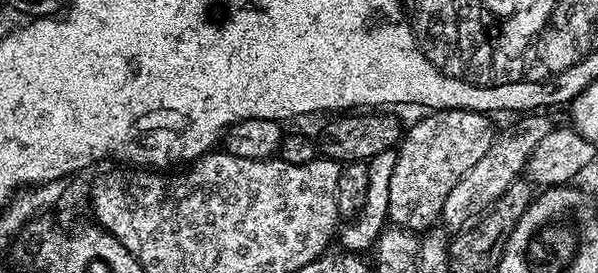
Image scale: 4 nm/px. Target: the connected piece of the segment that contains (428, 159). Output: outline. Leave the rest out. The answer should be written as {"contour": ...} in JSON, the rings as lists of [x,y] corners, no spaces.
{"contour":[[[434,110],[426,119],[421,119],[413,128],[404,132],[403,138],[396,148],[397,160],[395,173],[391,173],[391,201],[389,202],[389,223],[402,227],[404,231],[424,233],[440,220],[443,201],[447,201],[447,193],[455,185],[459,185],[459,177],[467,173],[491,149],[495,126],[488,114],[483,111]]]}

